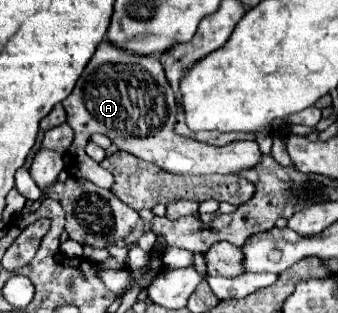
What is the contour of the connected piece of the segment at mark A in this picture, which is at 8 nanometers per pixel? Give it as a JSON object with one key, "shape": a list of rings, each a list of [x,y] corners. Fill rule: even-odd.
{"shape":[[[104,40],[78,78],[72,94],[62,102],[68,114],[68,124],[76,134],[72,146],[64,154],[66,172],[76,178],[86,176],[82,174],[84,146],[94,132],[104,132],[104,136],[108,136],[120,150],[130,152],[140,160],[152,162],[170,174],[236,174],[260,164],[262,152],[256,142],[210,146],[192,138],[176,136],[176,104],[172,96],[172,88],[158,58],[128,56],[128,52],[118,52],[118,48],[112,48],[112,44]]]}

